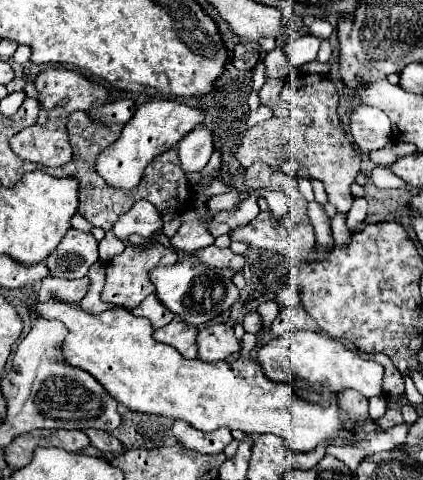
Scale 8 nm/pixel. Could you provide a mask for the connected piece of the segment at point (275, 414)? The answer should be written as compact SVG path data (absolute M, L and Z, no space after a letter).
M49 301L49 303L39 303L37 313L45 319L59 319L65 323L65 327L69 329L67 339L63 343L65 359L71 365L91 373L107 389L107 393L113 399L117 399L117 403L125 405L131 411L163 415L169 419L181 419L203 433L211 433L221 427L227 427L231 431L241 429L243 433L247 433L251 437L255 437L259 433L273 433L273 435L279 435L287 443L287 447L295 453L311 451L321 441L355 445L357 437L381 433L381 427L371 417L357 421L357 425L353 429L345 429L343 417L341 417L341 407L337 405L339 401L333 393L329 395L329 405L325 405L325 407L323 407L323 403L309 403L309 401L297 399L289 383L275 383L269 377L265 377L265 373L257 361L227 359L227 361L217 361L217 363L203 363L199 359L185 359L171 345L163 345L163 343L155 341L151 323L145 317L137 317L137 315L129 313L127 309L109 309L99 315L91 315L77 305Z

